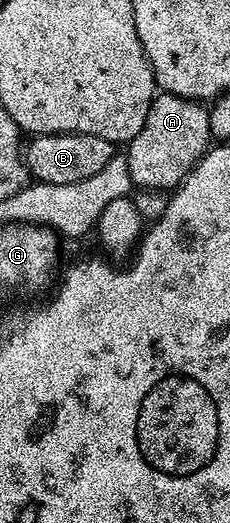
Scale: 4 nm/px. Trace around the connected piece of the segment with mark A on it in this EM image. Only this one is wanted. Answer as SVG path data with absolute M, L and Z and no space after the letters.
M155 93L154 102L148 108L148 120L144 120L144 128L140 128L140 132L124 150L133 185L138 188L143 186L146 190L166 190L165 192L177 188L212 145L209 119L210 111L201 102L193 102L191 98L181 98L175 94Z

